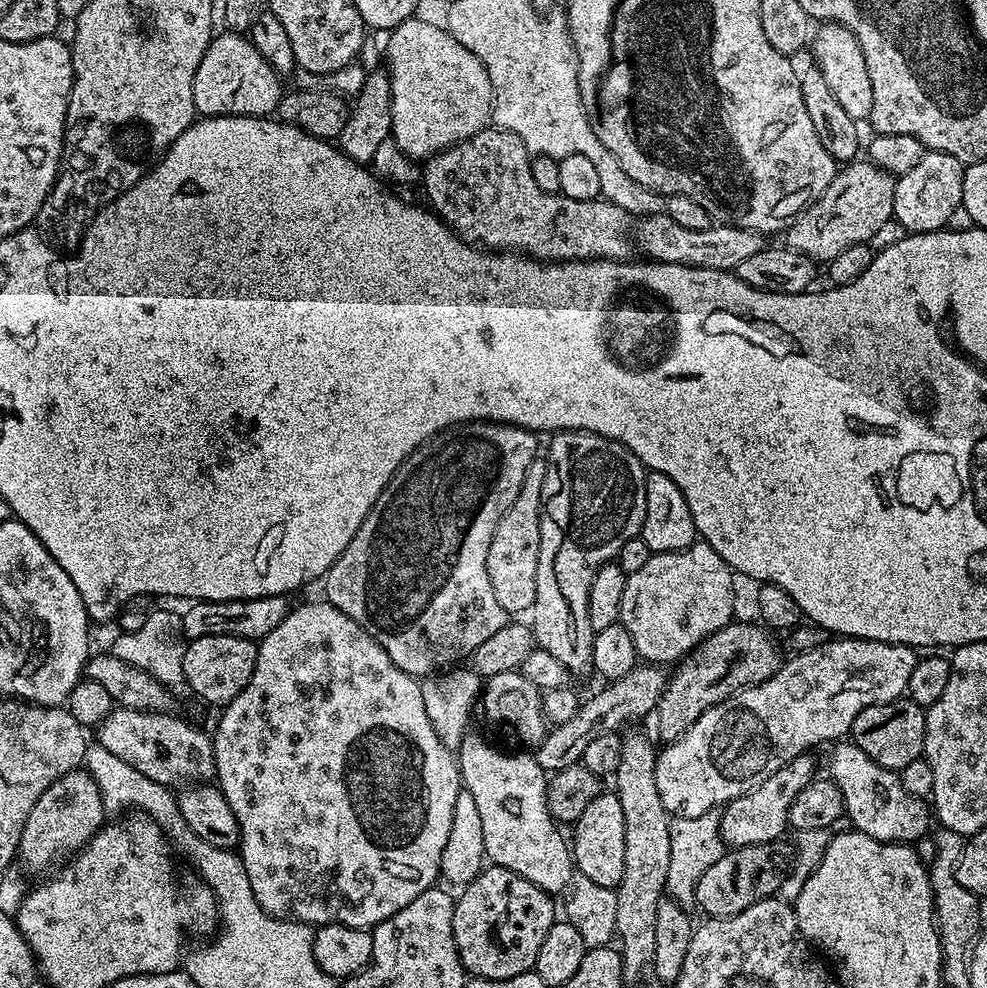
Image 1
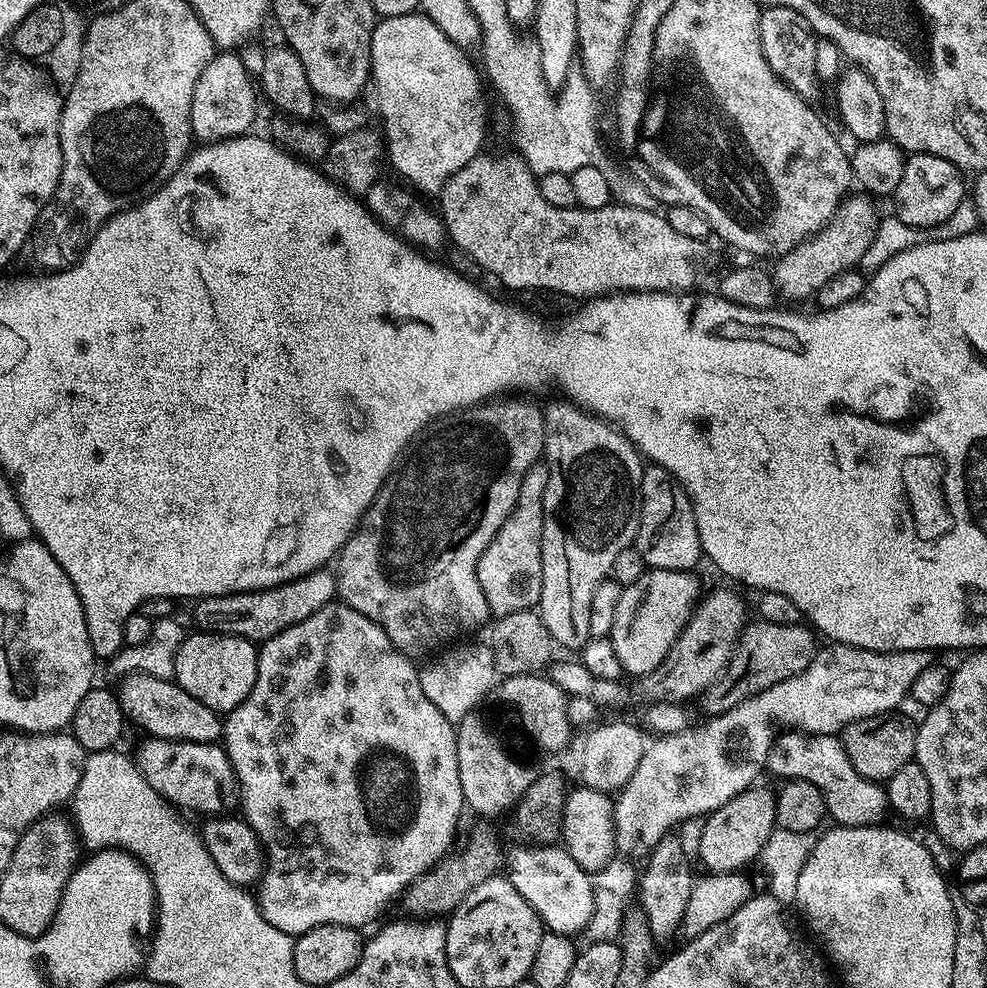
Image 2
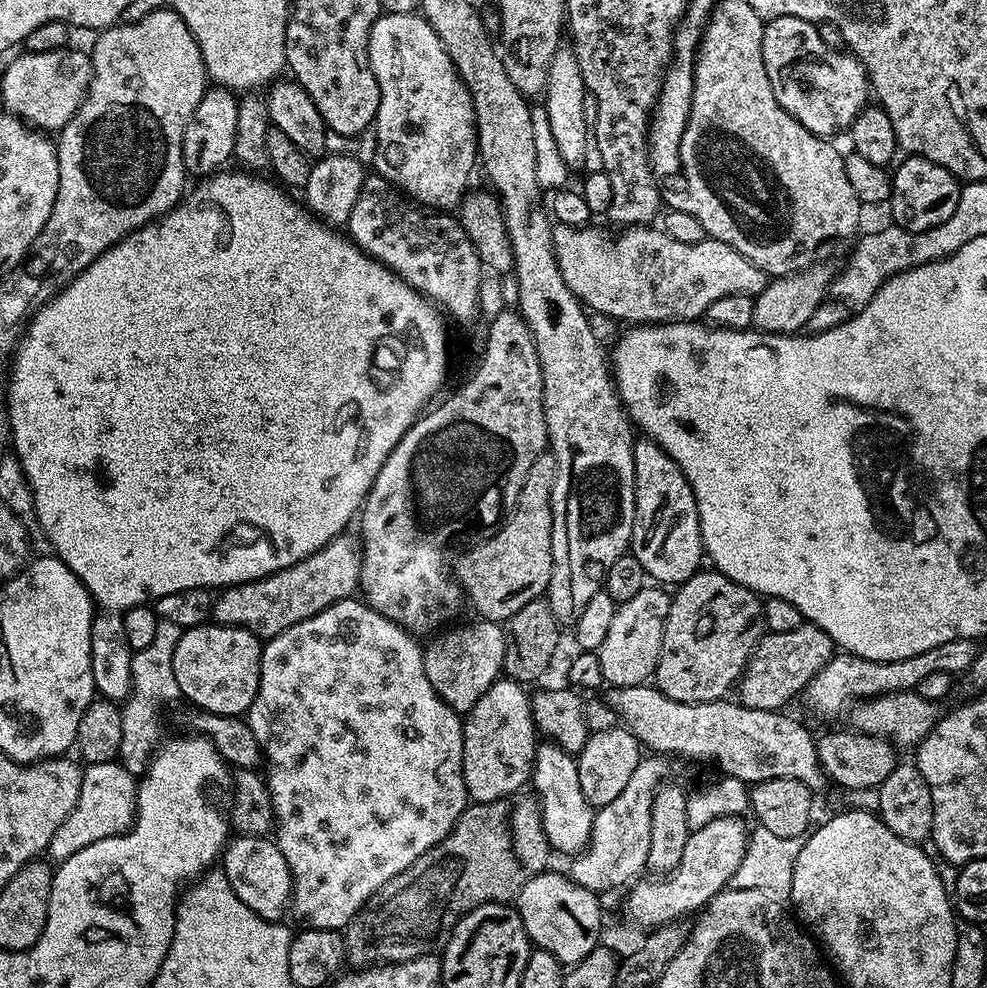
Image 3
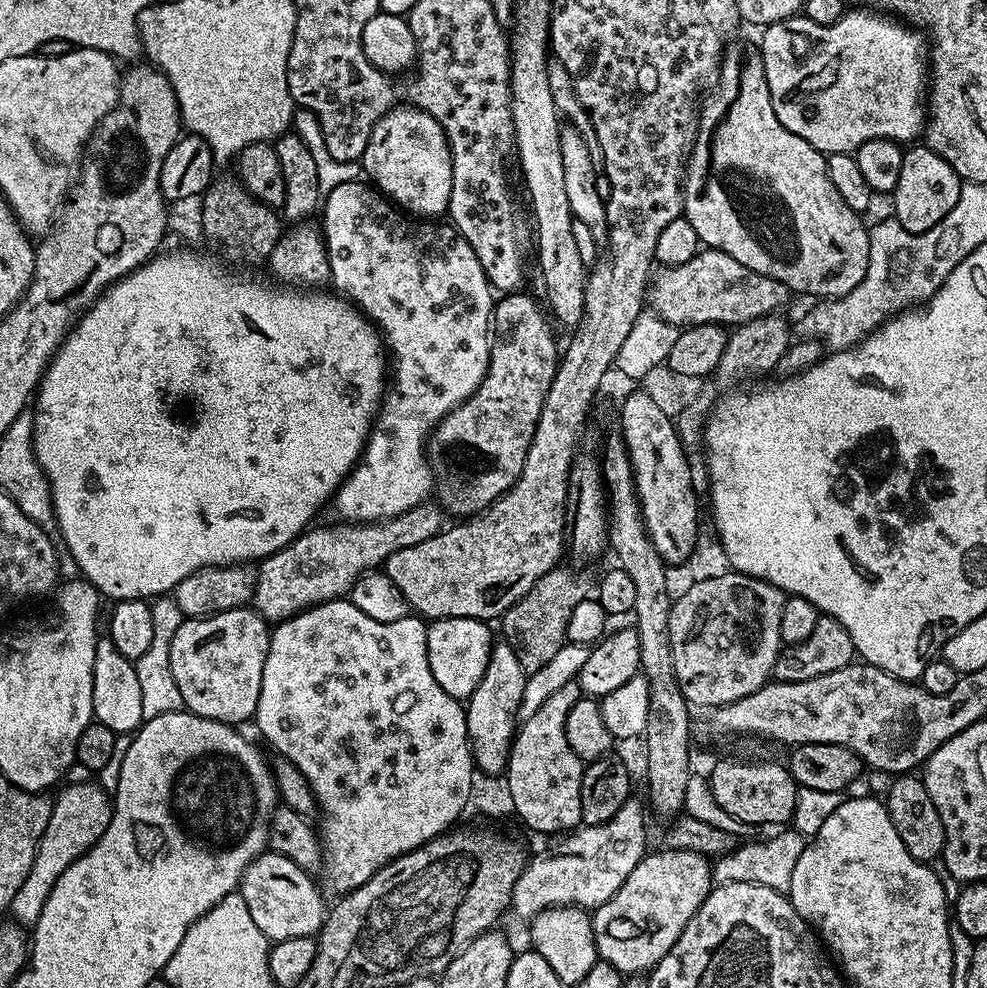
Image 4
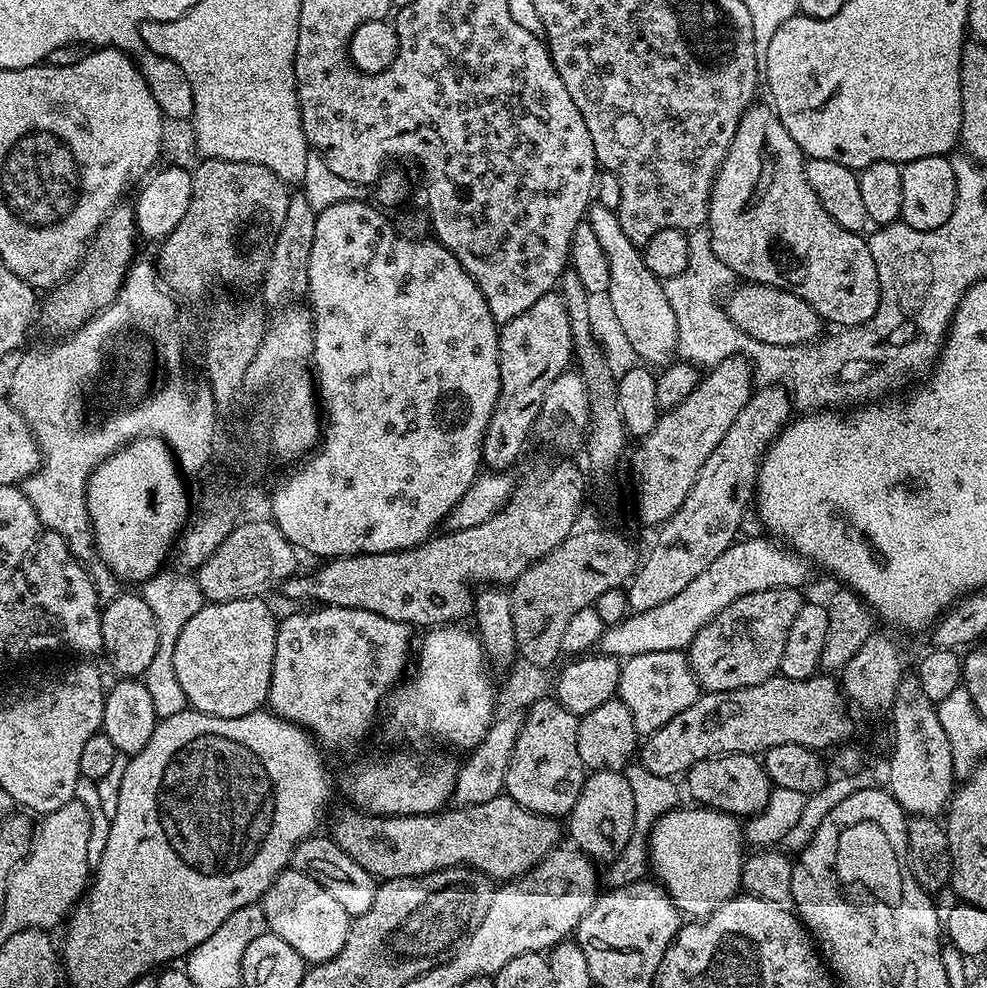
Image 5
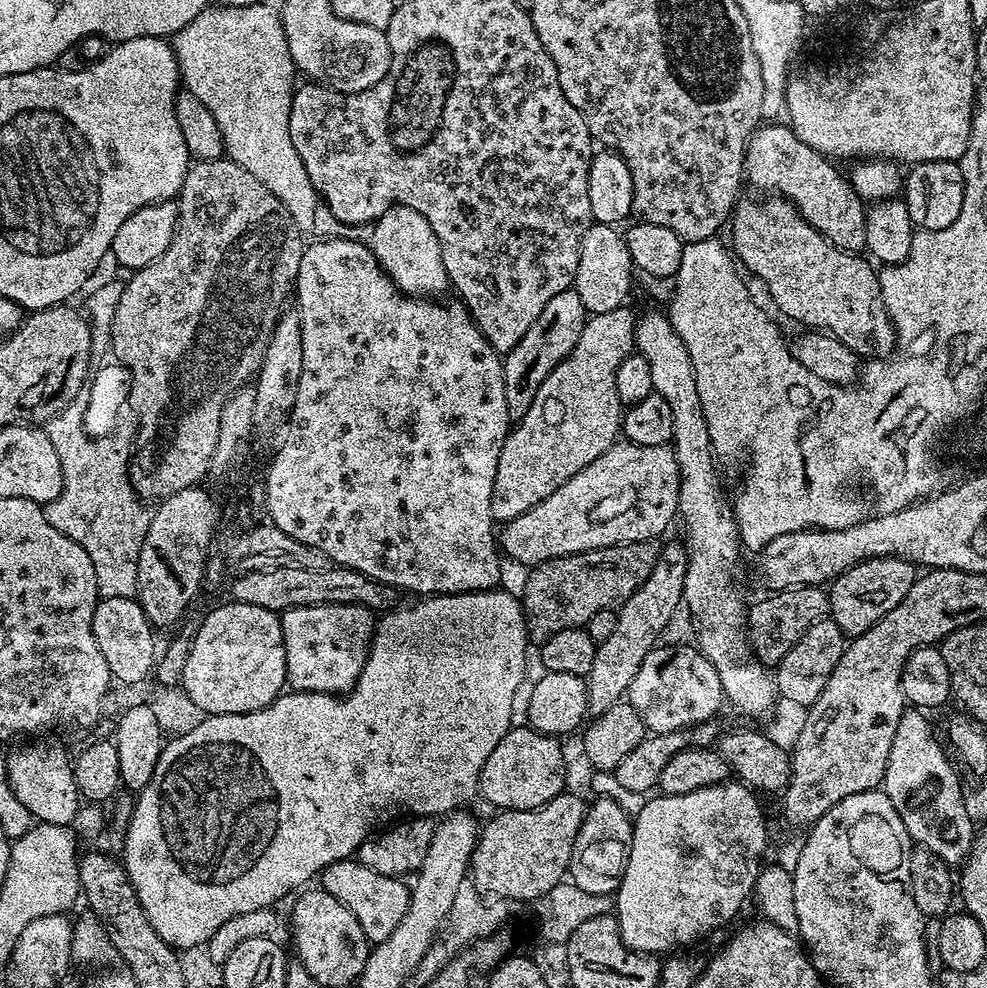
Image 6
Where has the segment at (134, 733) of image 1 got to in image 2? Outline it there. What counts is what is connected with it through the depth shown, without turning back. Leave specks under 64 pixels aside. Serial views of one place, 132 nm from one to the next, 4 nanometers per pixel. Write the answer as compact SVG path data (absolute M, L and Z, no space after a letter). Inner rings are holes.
M155 738L145 739L140 753L135 753L134 759L140 766L140 773L154 786L154 790L163 796L169 804L177 809L185 808L188 812L205 812L208 818L216 818L238 800L238 785L236 774L232 768L228 753L224 751L219 743L203 744L202 742L186 742L185 740L157 740Z

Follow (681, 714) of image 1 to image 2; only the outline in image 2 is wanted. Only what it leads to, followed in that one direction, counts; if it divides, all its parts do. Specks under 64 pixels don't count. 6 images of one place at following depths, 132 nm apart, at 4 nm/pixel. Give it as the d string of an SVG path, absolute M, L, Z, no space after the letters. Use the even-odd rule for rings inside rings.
M757 619L749 623L740 635L740 643L736 645L732 661L702 694L707 715L719 716L738 706L738 702L770 690L770 686L778 686L778 682L786 682L786 678L794 678L794 674L802 674L802 670L806 670L806 666L810 666L810 662L816 657L816 640L818 641L817 633L804 622L778 626L774 622Z

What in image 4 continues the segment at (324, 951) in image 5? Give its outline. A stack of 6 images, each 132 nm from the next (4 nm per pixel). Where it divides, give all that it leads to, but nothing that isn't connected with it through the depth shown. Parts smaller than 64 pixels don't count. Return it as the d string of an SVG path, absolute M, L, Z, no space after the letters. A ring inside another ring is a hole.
M265 850L265 852L261 856L259 856L258 858L254 858L254 862L250 862L250 866L248 867L248 869L246 871L244 871L244 876L240 880L240 886L239 886L238 891L239 891L240 896L246 902L246 907L248 907L248 909L250 909L250 918L254 918L254 923L258 926L258 930L262 930L262 934L266 934L266 938L268 939L269 942L275 942L278 940L290 940L292 938L306 938L307 936L315 937L317 935L317 933L319 933L320 930L323 928L324 917L326 915L326 904L325 904L325 908L324 908L324 900L322 897L320 897L321 889L318 887L318 884L317 884L318 889L316 889L316 884L314 881L312 881L312 879L313 879L313 877L311 875L309 875L309 873L305 872L304 869L298 867L294 862L290 862L290 858L286 858L282 854L278 854L277 852L274 852L271 850Z

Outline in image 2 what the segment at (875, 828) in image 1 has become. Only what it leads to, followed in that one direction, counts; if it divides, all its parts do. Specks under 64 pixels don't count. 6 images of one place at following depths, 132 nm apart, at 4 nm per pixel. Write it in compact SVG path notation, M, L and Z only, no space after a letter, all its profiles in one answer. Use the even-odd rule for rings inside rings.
M784 730L775 737L768 750L767 771L784 780L805 780L818 790L824 799L829 817L845 828L866 828L881 823L889 811L888 793L875 780L862 778L846 758L846 752L835 735L813 736L811 732Z

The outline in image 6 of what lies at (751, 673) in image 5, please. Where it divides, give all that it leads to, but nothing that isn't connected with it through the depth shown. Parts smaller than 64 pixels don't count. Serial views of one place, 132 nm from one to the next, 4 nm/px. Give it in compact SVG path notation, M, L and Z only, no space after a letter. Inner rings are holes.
M823 587L785 588L773 591L772 596L754 603L748 609L748 627L754 641L754 651L763 663L769 666L779 664L780 659L806 634L806 630L814 622L825 619L829 615L828 594Z

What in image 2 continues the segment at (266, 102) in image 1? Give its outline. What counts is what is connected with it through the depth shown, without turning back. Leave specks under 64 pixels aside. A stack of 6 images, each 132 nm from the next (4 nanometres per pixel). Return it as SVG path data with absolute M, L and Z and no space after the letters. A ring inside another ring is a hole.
M224 50L213 55L206 70L202 70L202 74L198 77L198 86L194 86L194 102L190 106L193 137L204 144L214 144L217 140L230 140L233 136L245 135L251 129L248 127L256 116L256 96L258 100L253 79L243 68L239 55L235 51Z

